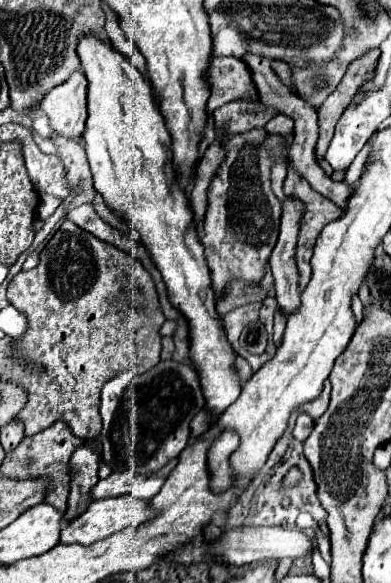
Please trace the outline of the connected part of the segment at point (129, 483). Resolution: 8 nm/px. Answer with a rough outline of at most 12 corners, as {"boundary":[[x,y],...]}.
{"boundary":[[130,470],[112,472],[92,488],[92,498],[132,494],[152,500],[164,480]]}

